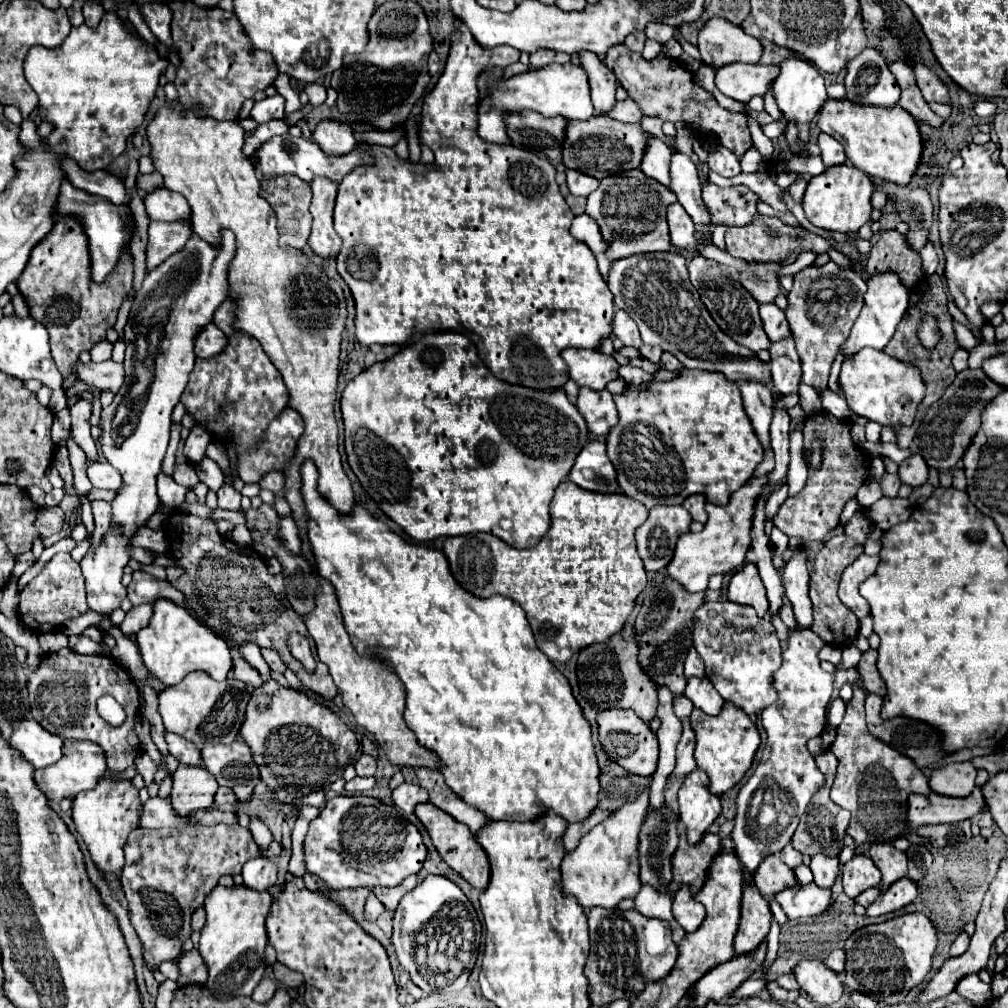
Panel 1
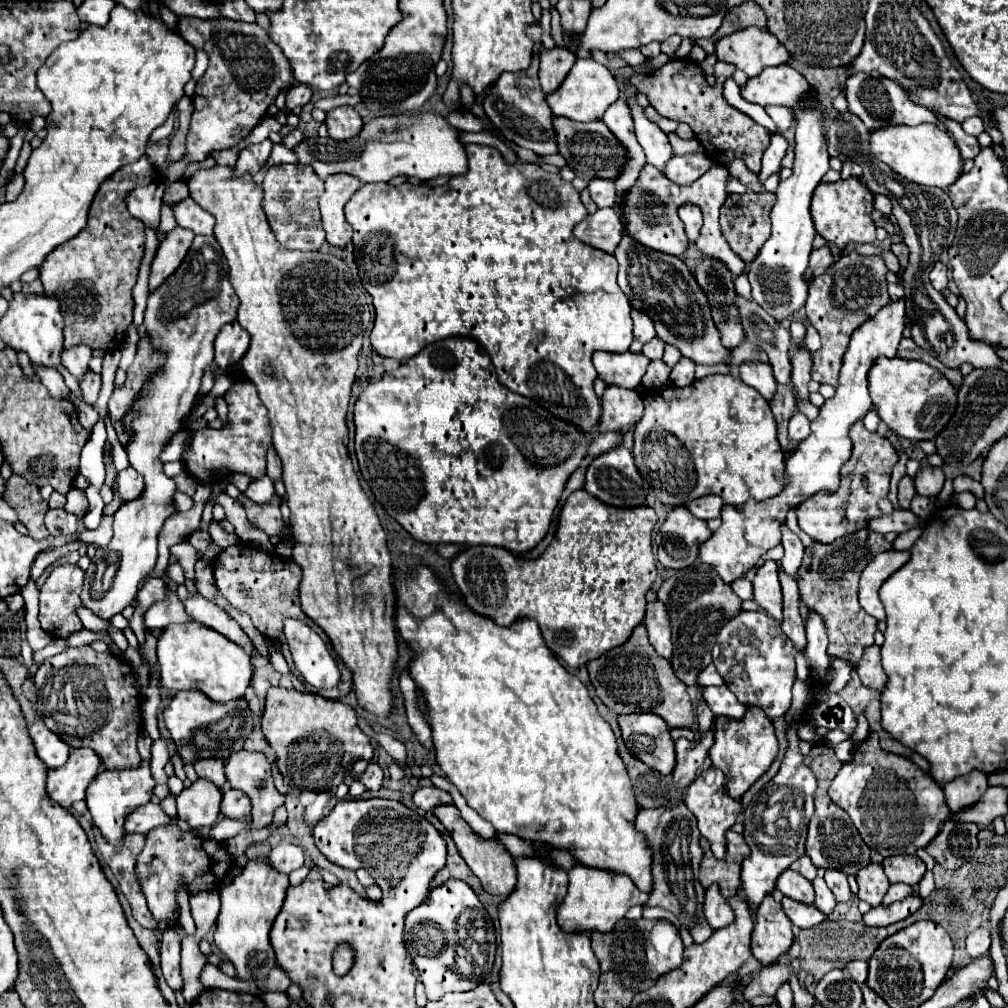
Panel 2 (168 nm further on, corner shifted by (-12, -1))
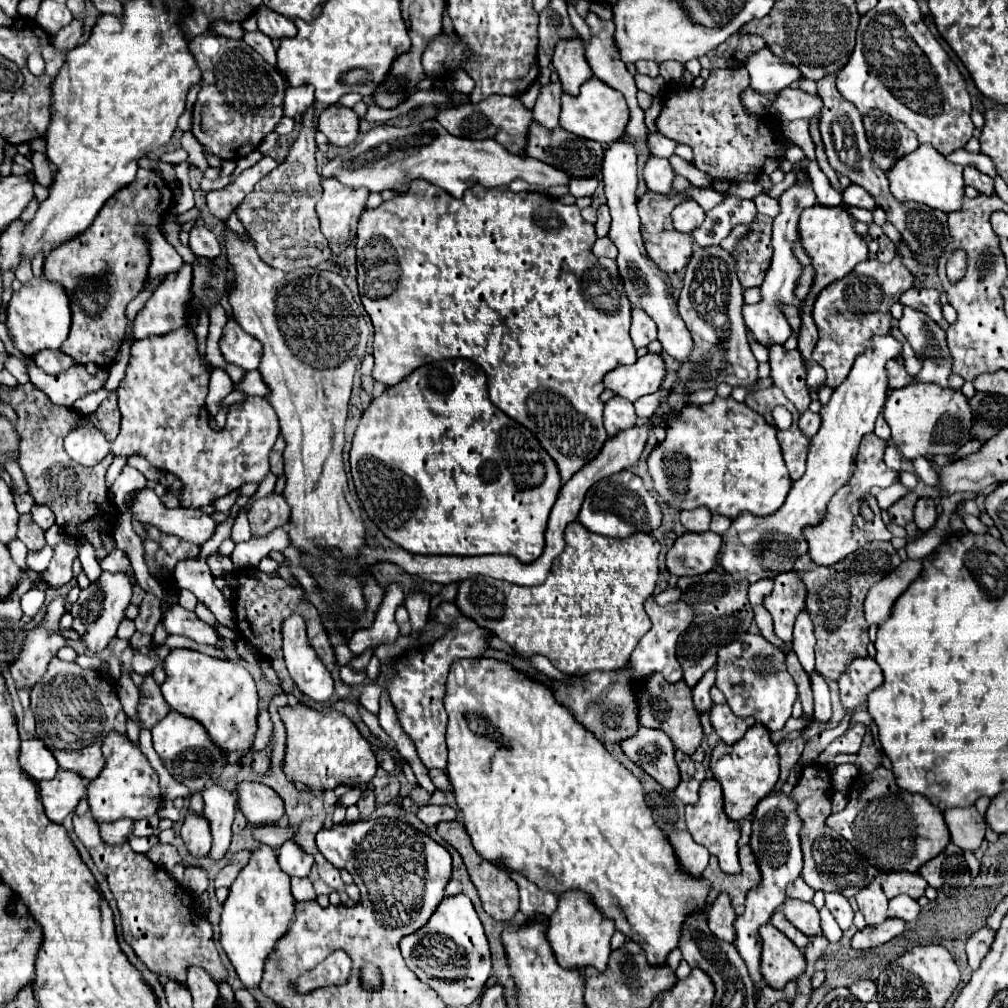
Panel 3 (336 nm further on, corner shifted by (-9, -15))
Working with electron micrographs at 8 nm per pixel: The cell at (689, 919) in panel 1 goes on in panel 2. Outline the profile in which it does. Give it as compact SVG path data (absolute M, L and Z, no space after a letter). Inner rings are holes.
M711 885L711 887L705 891L703 913L705 913L705 917L707 917L707 923L709 923L713 929L721 929L721 927L729 925L729 923L735 919L729 903L719 895L719 887L717 887L717 885Z

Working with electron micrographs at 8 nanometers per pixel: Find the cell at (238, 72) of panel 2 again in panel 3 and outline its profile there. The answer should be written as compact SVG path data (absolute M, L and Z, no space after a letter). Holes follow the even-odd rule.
M206 35L190 41L190 51L202 71L202 87L192 111L192 133L204 147L204 153L214 153L220 159L242 159L258 149L262 139L274 131L282 119L282 99L286 91L284 79L244 41L212 35L218 41L218 51L206 55L202 41Z

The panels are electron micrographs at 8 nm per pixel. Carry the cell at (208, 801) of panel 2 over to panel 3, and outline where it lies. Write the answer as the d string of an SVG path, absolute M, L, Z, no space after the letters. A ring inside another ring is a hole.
M192 811L188 813L188 817L180 829L180 837L186 843L188 853L192 853L198 859L206 857L212 847L212 835L210 835L208 821L204 817L194 815Z

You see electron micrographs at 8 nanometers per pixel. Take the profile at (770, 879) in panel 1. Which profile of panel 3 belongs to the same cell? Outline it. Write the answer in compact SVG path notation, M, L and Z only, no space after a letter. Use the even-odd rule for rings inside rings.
M786 899L782 911L784 911L786 919L798 931L802 931L804 935L808 935L808 937L822 935L820 915L818 915L818 909L812 903L804 903L804 901L796 901L796 899Z

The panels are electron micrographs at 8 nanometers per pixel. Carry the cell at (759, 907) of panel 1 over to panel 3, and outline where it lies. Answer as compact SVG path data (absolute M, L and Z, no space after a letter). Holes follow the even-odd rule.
M770 923L760 927L760 937L762 937L762 975L764 981L774 987L774 989L784 989L788 981L796 981L804 969L806 969L806 959L802 951L776 927Z

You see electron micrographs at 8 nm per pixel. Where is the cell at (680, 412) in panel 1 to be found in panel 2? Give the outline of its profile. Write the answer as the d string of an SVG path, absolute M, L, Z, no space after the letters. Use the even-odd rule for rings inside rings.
M709 375L687 387L667 385L665 389L651 389L643 393L643 405L643 417L633 433L633 459L643 481L663 505L677 507L705 495L719 495L725 505L743 505L749 499L775 497L783 489L777 473L785 469L785 453L777 441L773 413L769 403L739 377Z

